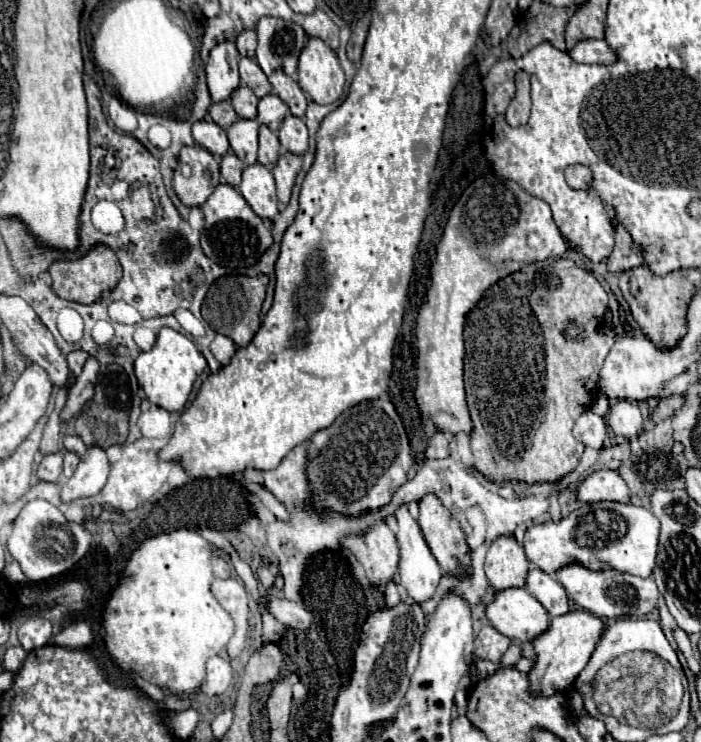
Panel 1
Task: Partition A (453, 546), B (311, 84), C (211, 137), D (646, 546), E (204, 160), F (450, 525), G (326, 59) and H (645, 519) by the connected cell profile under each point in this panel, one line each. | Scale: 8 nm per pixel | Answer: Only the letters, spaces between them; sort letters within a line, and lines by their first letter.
A F
B G
C
D H
E

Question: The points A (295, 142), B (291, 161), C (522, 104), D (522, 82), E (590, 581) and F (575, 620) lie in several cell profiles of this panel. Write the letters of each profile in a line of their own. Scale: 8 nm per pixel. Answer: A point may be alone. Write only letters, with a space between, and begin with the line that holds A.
A
B
C D
E
F

